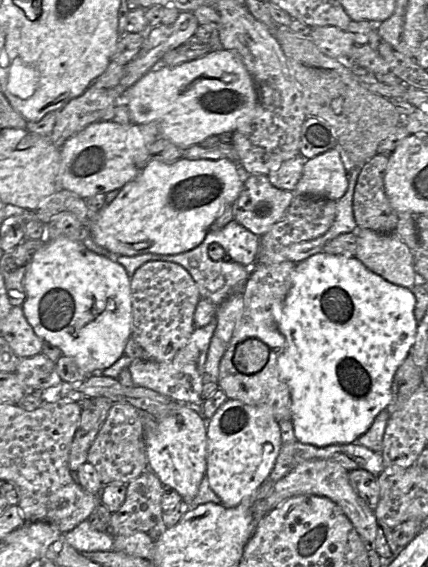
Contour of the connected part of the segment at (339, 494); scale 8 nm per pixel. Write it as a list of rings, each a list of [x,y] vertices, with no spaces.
[[[314,459],[299,464],[284,478],[277,481],[267,498],[259,504],[259,511],[254,514],[254,530],[265,516],[287,499],[301,494],[314,494],[325,496],[337,504],[355,527],[366,548],[375,550],[379,528],[377,518],[374,511],[369,508],[353,488],[348,474],[349,471],[334,460]]]

